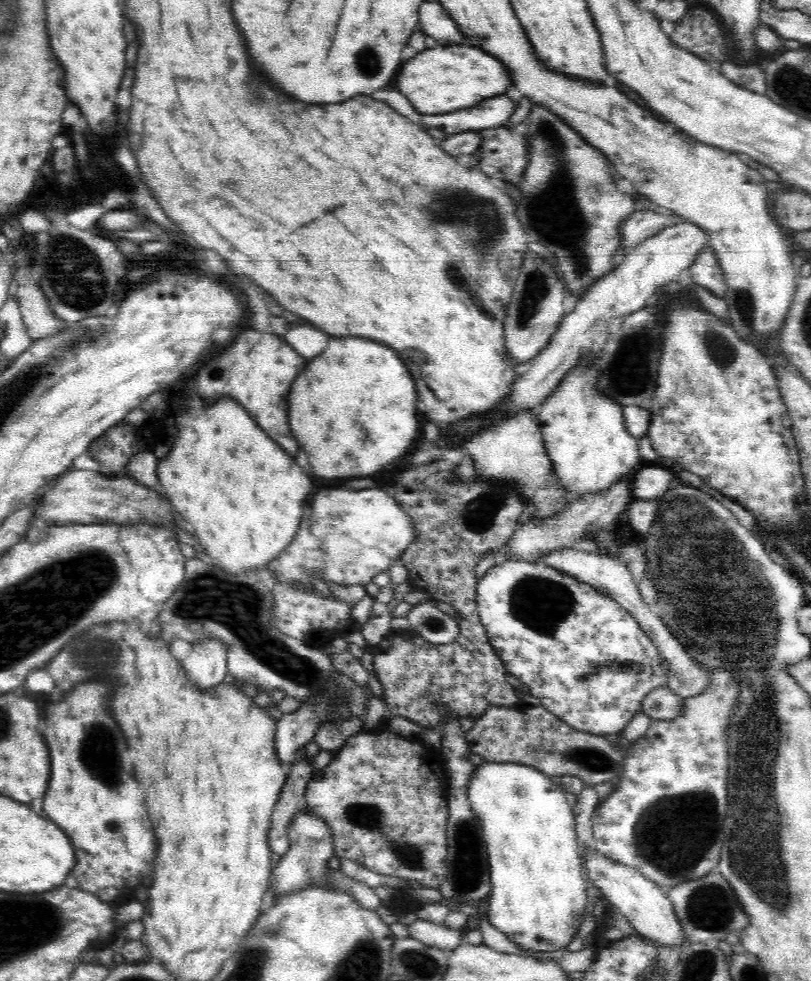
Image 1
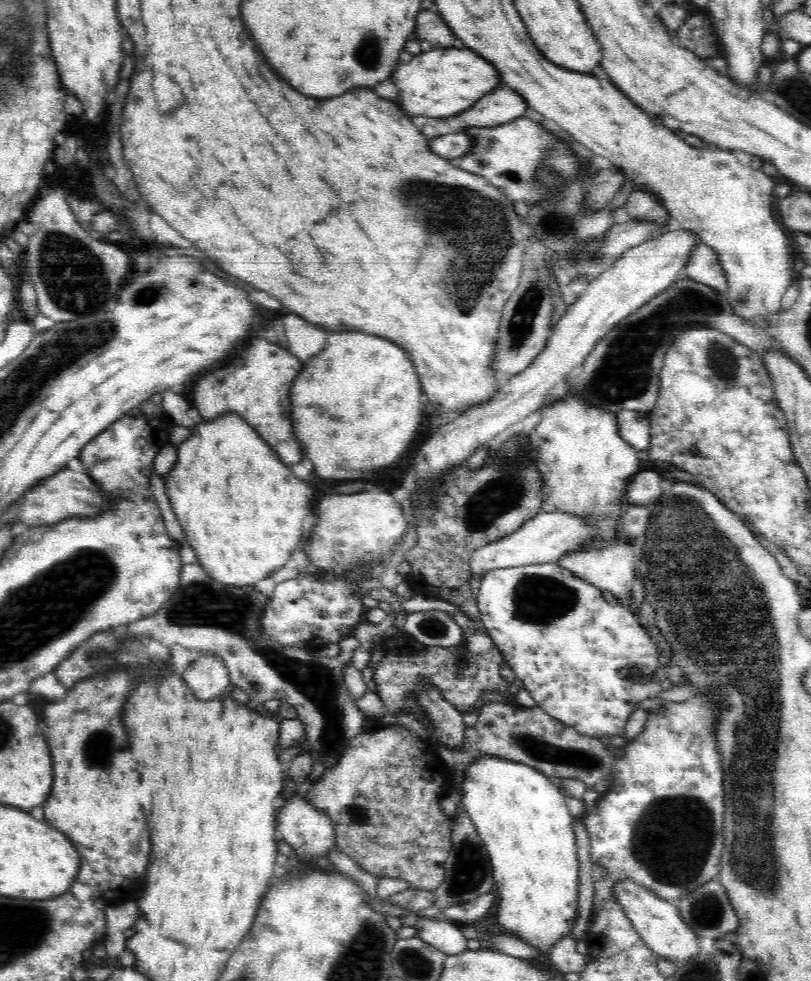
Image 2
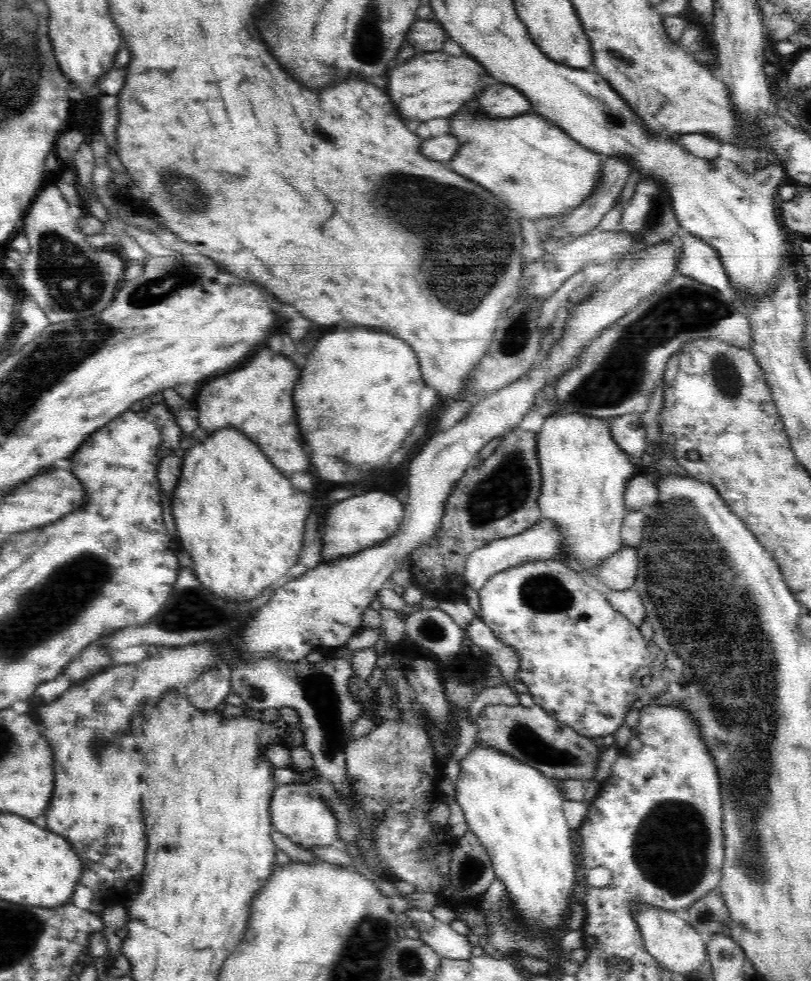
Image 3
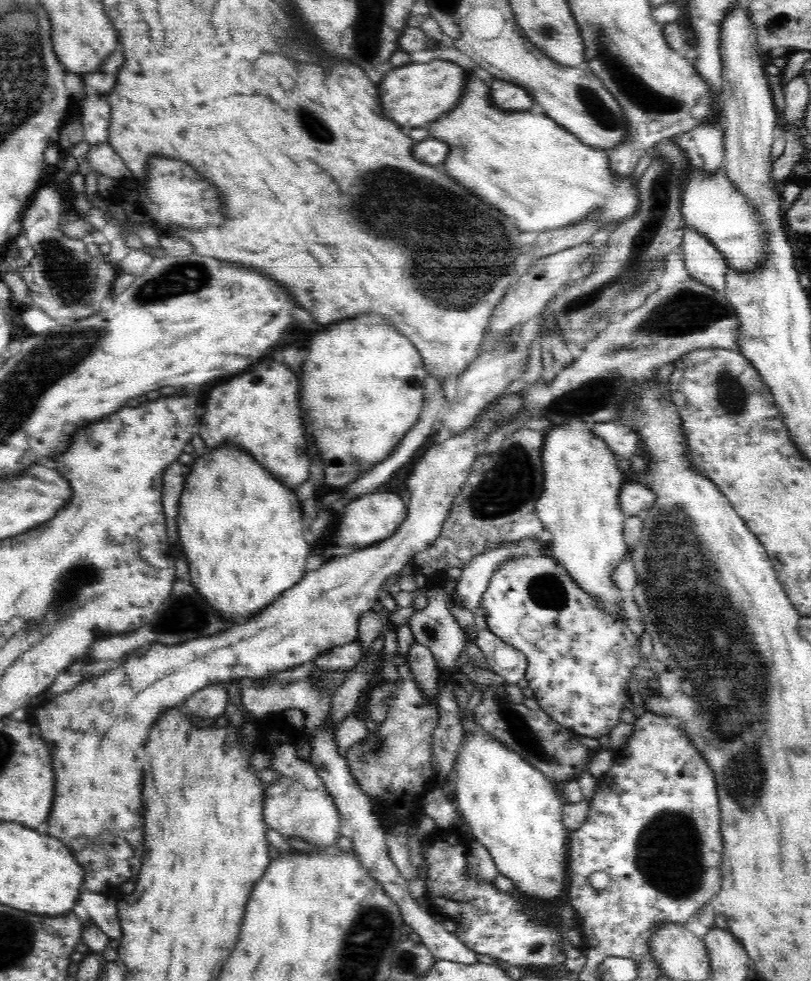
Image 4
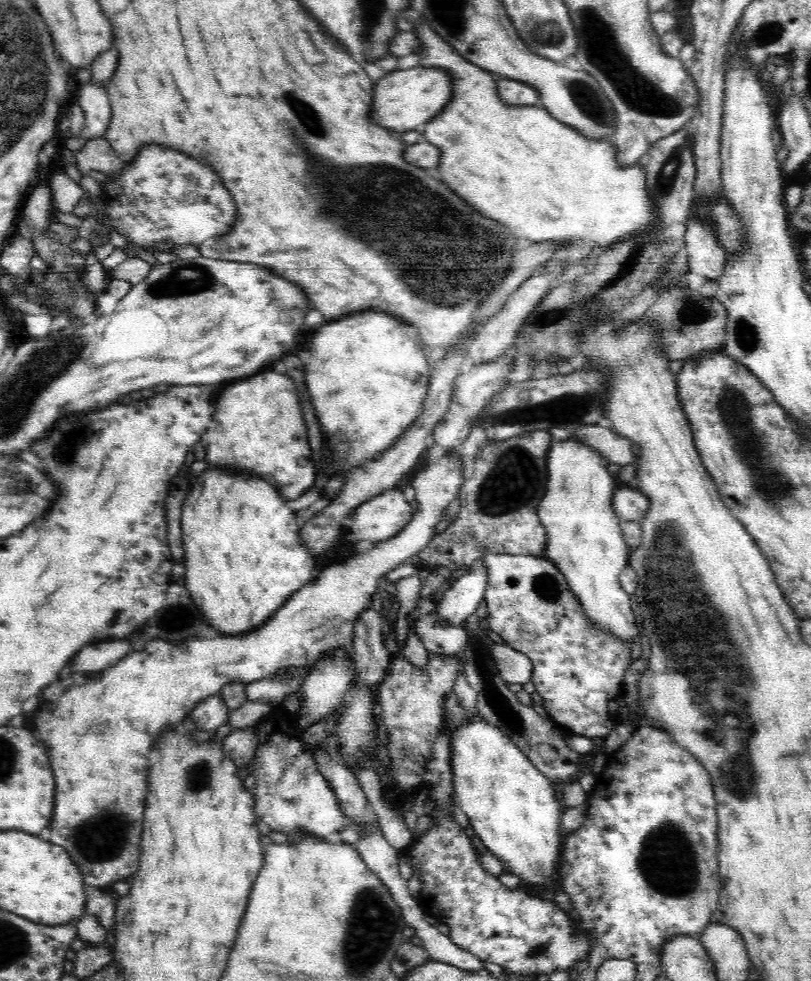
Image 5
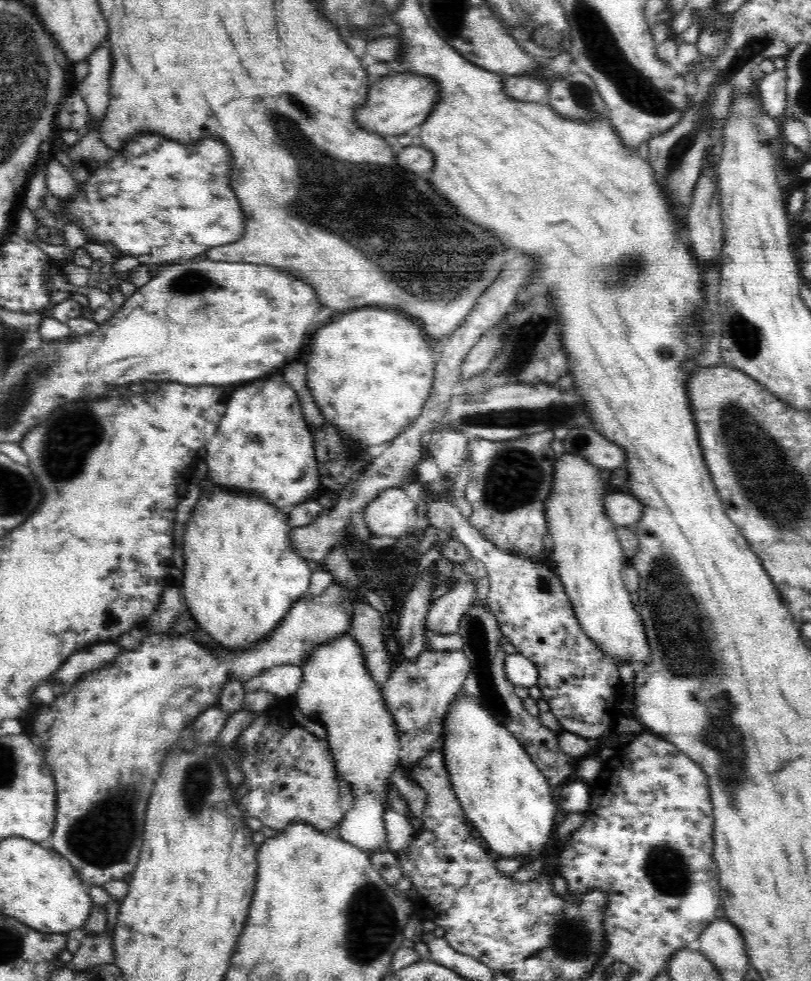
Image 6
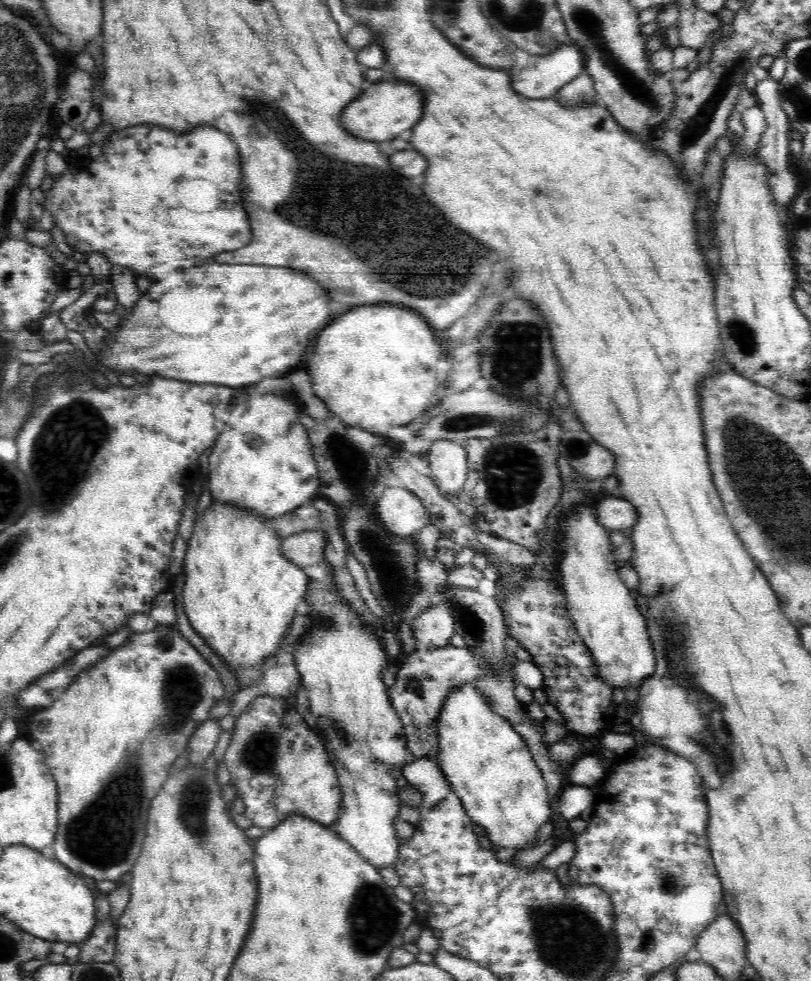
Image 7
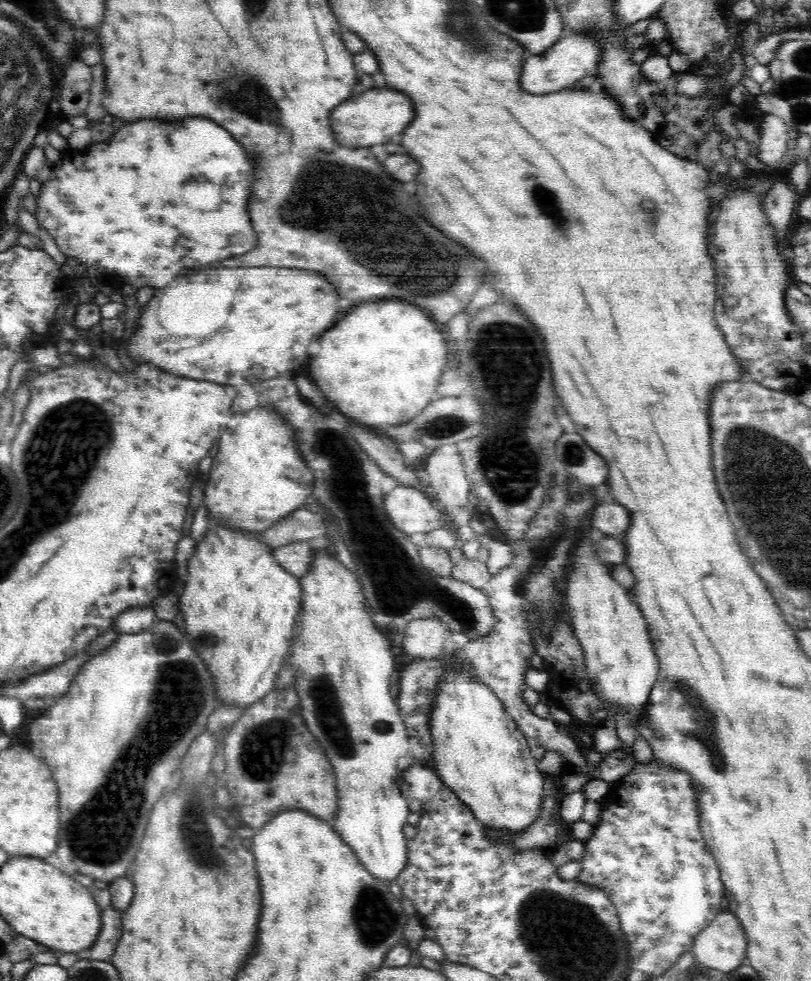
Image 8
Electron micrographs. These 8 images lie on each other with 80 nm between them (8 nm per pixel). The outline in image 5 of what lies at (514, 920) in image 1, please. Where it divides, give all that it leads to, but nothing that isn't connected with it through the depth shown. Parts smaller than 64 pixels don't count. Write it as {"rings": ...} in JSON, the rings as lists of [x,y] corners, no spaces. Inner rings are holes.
{"rings":[[[477,711],[474,712],[475,715],[466,724],[458,726],[452,734],[451,741],[451,771],[453,774],[453,797],[455,805],[466,814],[469,820],[469,830],[479,843],[479,846],[483,847],[485,850],[492,853],[498,860],[502,861],[504,865],[505,872],[516,874],[522,879],[522,884],[528,886],[532,890],[546,890],[546,886],[550,886],[555,880],[559,880],[560,876],[557,872],[559,858],[561,857],[562,840],[565,834],[561,828],[561,814],[564,810],[564,806],[561,805],[559,800],[556,800],[555,792],[552,789],[552,784],[554,782],[546,778],[546,775],[540,772],[532,761],[526,757],[518,747],[514,746],[514,743],[506,737],[498,728],[494,727],[494,724],[487,724],[486,720],[482,719],[482,715]]]}

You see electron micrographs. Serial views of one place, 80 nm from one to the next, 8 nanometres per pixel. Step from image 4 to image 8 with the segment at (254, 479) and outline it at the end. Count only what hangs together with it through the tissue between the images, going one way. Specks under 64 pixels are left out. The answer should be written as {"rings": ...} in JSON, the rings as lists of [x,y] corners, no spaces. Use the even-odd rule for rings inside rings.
{"rings":[[[211,524],[207,535],[195,546],[188,561],[189,580],[179,598],[185,619],[185,634],[192,648],[214,679],[219,704],[235,704],[246,709],[262,701],[275,690],[279,673],[290,655],[294,622],[301,612],[300,576],[294,576],[277,564],[273,549],[261,540],[264,532],[235,530],[223,524]]]}

